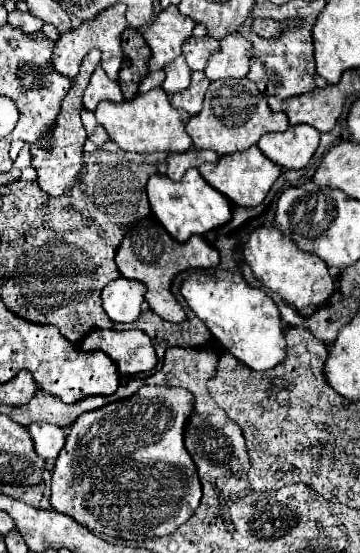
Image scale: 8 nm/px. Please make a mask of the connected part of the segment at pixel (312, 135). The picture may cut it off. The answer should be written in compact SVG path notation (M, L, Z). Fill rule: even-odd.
M308 125L288 127L286 133L266 133L258 149L282 169L302 169L318 149L320 133Z

